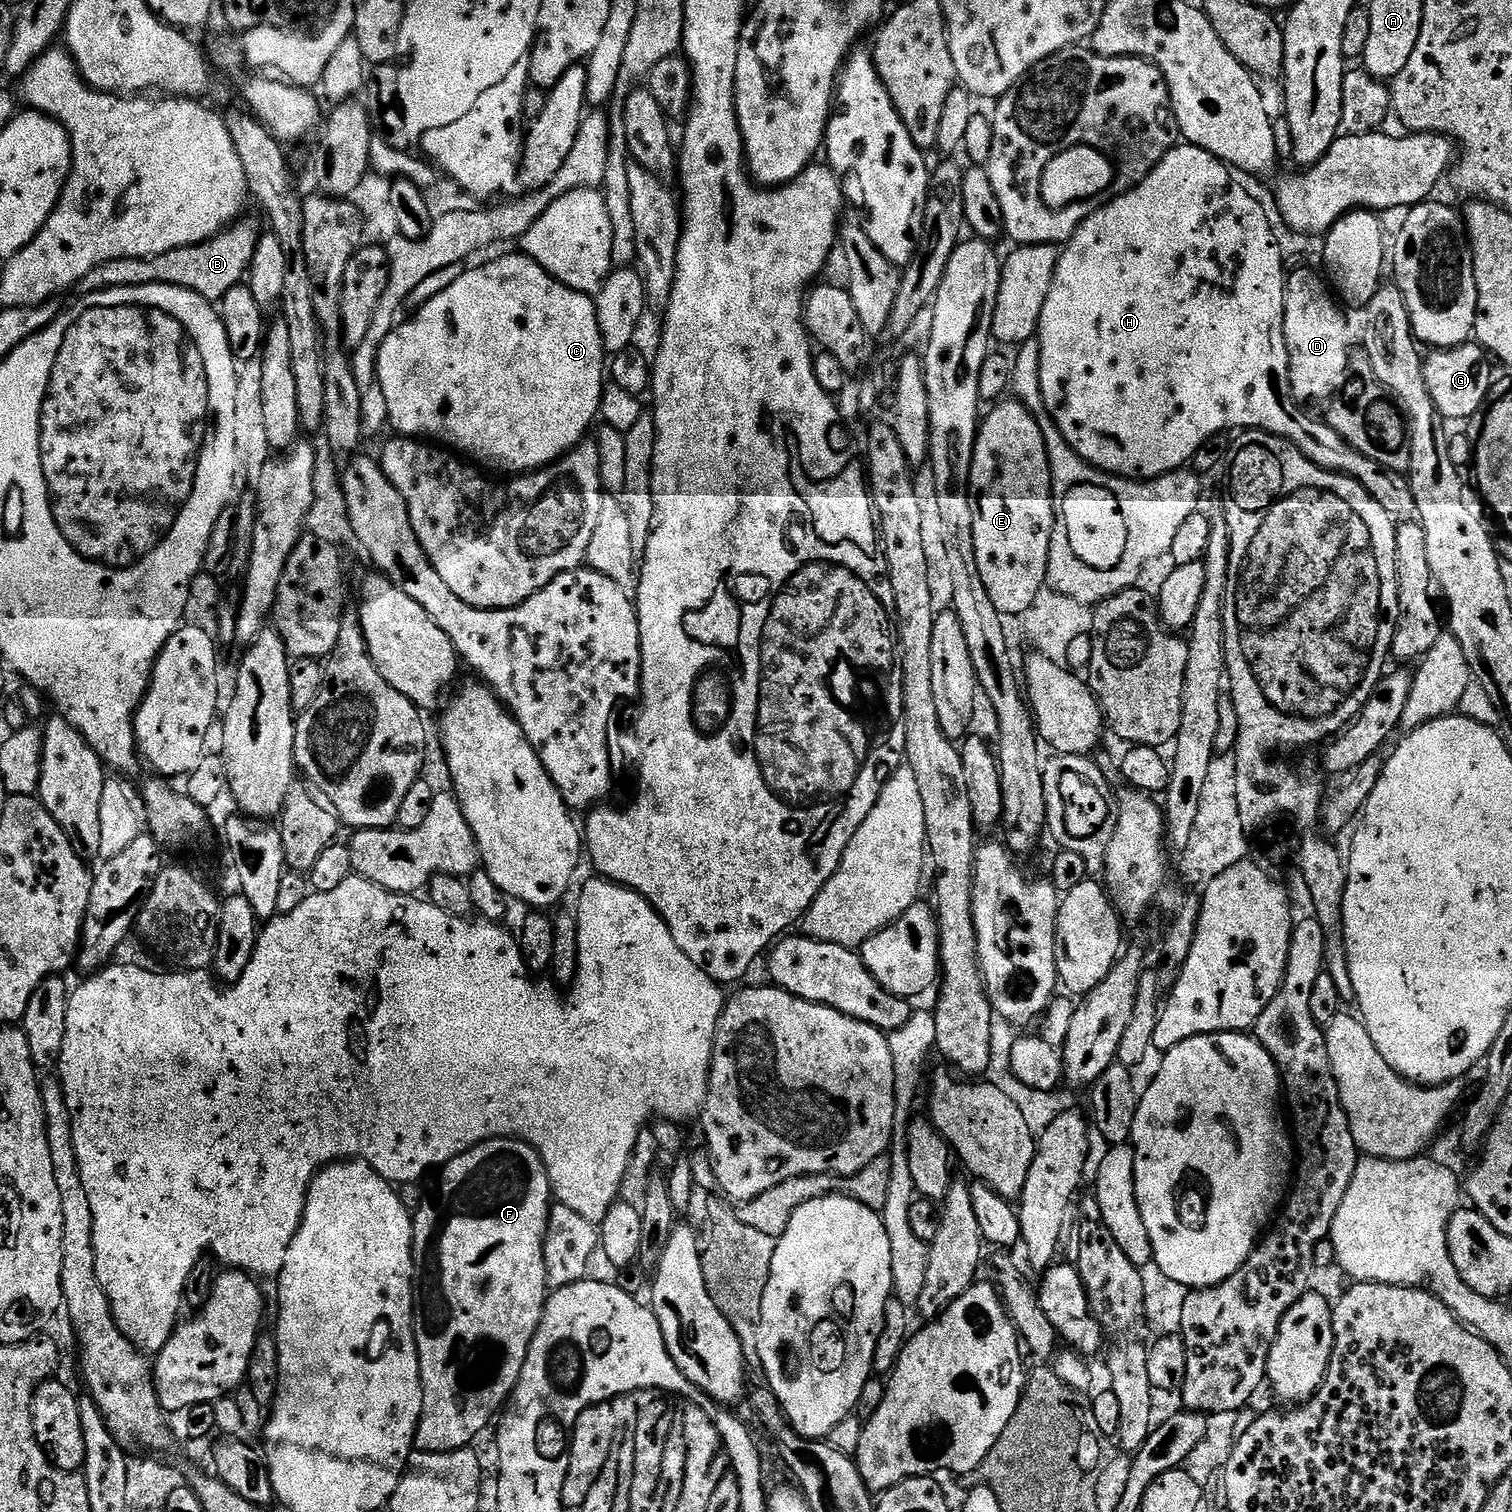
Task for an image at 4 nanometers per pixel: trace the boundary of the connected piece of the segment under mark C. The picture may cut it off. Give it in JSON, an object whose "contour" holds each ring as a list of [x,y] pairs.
{"contour":[[[516,250],[509,256],[500,256],[497,260],[490,261],[489,264],[480,264],[477,268],[469,267],[453,285],[430,298],[410,316],[412,317],[405,324],[397,323],[392,333],[382,342],[376,366],[376,378],[378,387],[385,396],[388,420],[391,427],[400,431],[397,433],[401,437],[427,438],[467,458],[481,469],[493,468],[496,472],[512,472],[508,474],[527,474],[535,472],[537,468],[555,464],[587,437],[584,435],[587,434],[592,419],[597,419],[606,387],[604,336],[598,326],[596,301],[589,293],[579,292],[566,286],[561,280],[554,279],[542,265],[525,256],[523,251]]]}

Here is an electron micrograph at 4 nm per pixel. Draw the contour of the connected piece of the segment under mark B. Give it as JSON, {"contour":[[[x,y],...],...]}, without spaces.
{"contour":[[[241,218],[218,235],[204,240],[201,244],[186,246],[178,250],[170,250],[161,256],[153,256],[149,260],[127,260],[118,258],[110,262],[102,262],[102,266],[94,266],[86,278],[76,283],[75,291],[84,298],[92,298],[105,292],[108,288],[117,290],[140,290],[143,284],[173,284],[186,290],[194,290],[202,298],[219,302],[234,285],[241,283],[252,266],[254,250],[258,246],[262,229],[252,220]]]}

